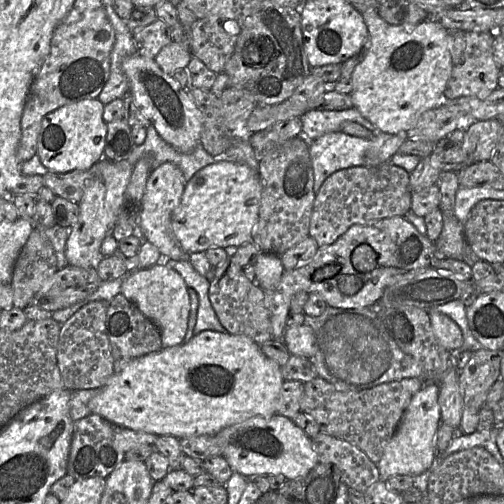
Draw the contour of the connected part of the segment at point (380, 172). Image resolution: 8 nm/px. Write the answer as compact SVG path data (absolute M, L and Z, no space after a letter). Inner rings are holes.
M390 162L377 167L349 167L332 173L315 195L309 236L319 247L333 244L352 225L372 225L393 216L405 217L411 210L409 174Z

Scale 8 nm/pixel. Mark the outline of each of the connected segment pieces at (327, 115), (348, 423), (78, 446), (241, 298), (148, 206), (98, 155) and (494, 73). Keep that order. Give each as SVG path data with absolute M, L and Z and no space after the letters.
M352 107L346 110L323 110L311 109L300 117L302 123L302 133L307 141L313 141L320 136L341 131L343 122L353 121L362 125L373 134L381 131L368 119Z
M317 377L304 383L300 411L316 421L320 432L351 443L377 464L395 434L410 400L423 385L425 382L421 378L404 378L361 391L343 391Z
M90 413L74 422L67 474L75 480L90 477L107 478L125 460L129 450L144 444L154 446L158 436L160 435L119 426L98 414Z
M228 257L215 266L214 278L210 281L209 299L226 332L248 336L257 344L273 340L269 311L265 305L265 292L243 273L243 267Z
M165 162L153 169L143 196L143 210L139 226L146 241L155 245L162 255L178 261L188 261L190 254L183 251L176 241L172 233L171 217L180 204L186 183L181 169L173 163Z
M95 98L64 105L43 117L37 140L37 155L48 171L54 173L87 171L101 160L107 135L103 111L104 104Z
M465 32L463 58L451 70L446 98L484 98L498 89L501 67L494 60L493 42L494 32Z

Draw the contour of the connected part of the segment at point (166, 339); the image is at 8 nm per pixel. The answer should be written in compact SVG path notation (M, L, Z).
M156 264L130 272L122 283L120 293L158 327L162 348L170 348L181 345L187 332L190 313L188 288L185 280L176 270L166 265Z

